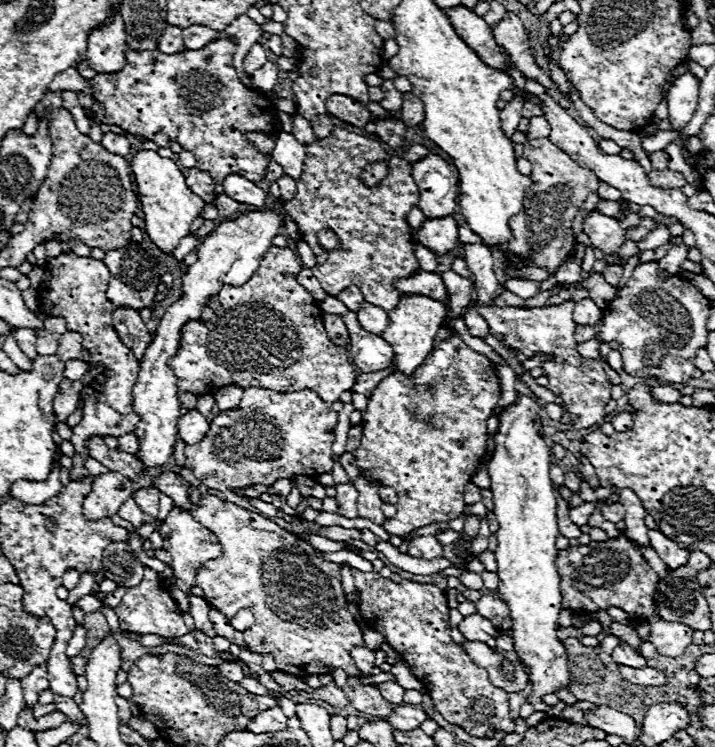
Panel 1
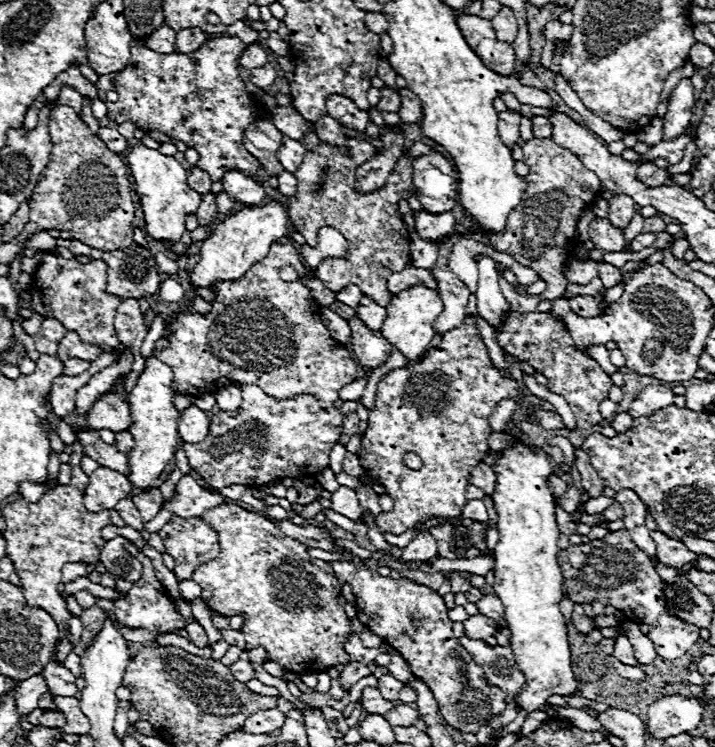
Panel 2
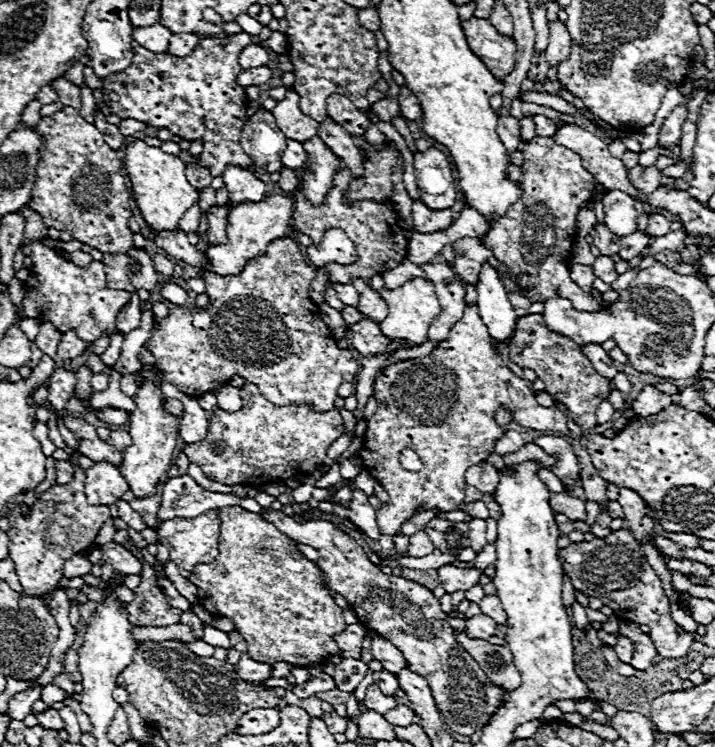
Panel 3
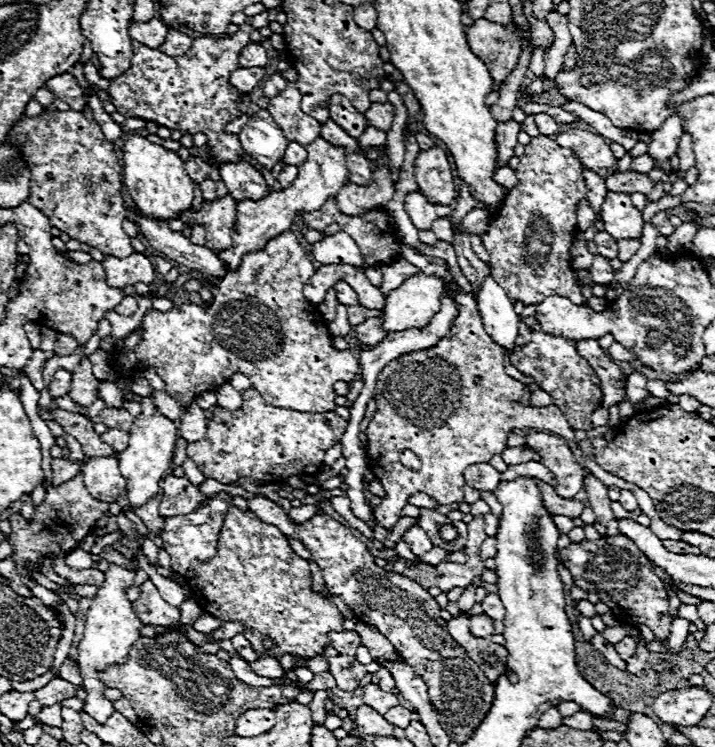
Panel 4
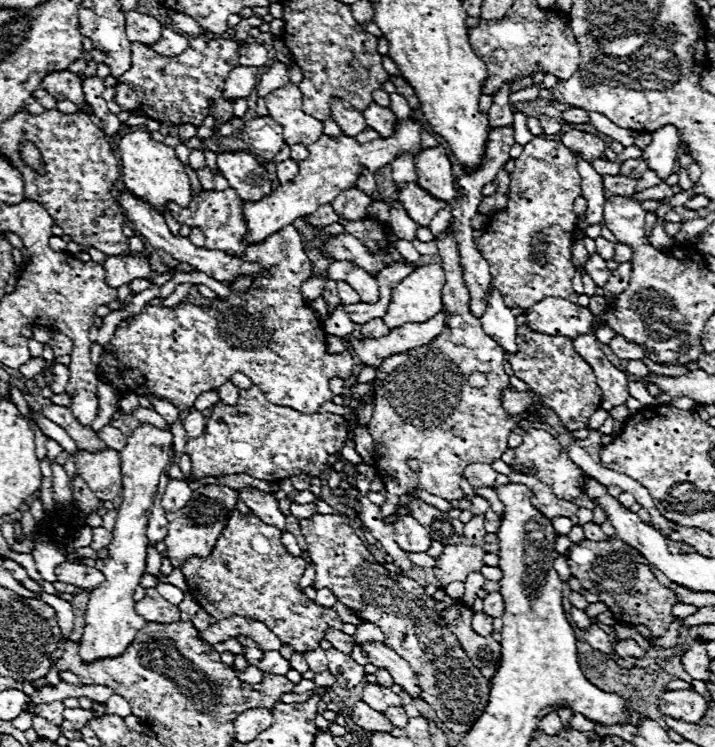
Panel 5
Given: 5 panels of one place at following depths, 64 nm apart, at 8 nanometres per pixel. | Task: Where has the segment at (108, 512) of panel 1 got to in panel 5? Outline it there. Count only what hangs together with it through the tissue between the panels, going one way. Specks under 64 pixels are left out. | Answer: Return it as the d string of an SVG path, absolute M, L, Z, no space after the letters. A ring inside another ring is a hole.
M106 448L102 452L76 452L76 472L90 486L98 500L112 502L122 494L122 472L118 452Z

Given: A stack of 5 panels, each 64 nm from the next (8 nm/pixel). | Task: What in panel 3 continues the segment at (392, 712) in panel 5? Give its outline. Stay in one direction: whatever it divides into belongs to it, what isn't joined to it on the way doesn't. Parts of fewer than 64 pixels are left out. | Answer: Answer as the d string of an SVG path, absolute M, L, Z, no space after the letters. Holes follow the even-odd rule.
M398 704L396 708L392 708L390 712L384 714L384 718L390 724L394 724L394 726L408 726L408 724L412 724L414 716L416 716L416 712L410 706L404 706L404 704Z

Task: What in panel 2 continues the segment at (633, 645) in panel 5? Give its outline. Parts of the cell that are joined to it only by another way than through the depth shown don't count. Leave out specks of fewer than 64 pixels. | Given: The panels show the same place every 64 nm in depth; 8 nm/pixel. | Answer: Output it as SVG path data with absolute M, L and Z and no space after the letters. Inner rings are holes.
M618 636L616 642L614 642L614 652L612 652L614 658L622 660L624 664L630 664L630 666L636 666L636 658L634 658L634 648L630 644L630 640L626 636Z

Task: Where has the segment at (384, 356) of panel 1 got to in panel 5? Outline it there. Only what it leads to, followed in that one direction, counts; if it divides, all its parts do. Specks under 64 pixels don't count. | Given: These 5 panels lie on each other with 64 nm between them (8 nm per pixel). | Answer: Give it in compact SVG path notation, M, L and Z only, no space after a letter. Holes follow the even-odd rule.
M376 318L376 320L370 320L366 324L360 326L360 334L366 336L366 338L380 338L380 336L386 336L390 332L390 328L384 324L382 318Z

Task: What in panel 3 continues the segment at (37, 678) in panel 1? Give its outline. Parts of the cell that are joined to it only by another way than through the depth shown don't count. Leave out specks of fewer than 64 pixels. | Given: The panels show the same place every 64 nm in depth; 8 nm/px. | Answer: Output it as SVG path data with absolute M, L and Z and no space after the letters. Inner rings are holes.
M32 686L30 690L26 692L20 692L20 694L14 694L10 700L8 700L8 714L12 720L24 720L28 714L30 714L30 706L40 700L40 690L42 686Z

